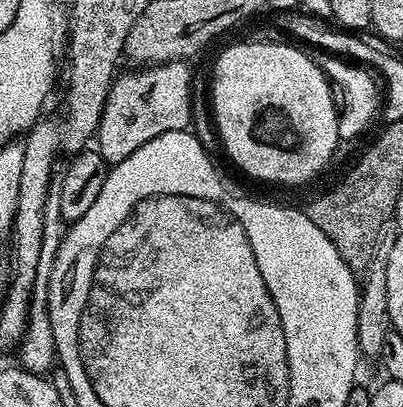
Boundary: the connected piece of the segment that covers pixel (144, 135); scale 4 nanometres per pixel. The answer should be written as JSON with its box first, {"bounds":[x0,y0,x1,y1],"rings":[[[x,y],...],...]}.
{"bounds":[93,61,193,165],"rings":[[[183,61],[156,63],[116,74],[99,118],[99,130],[93,136],[94,142],[99,142],[99,156],[108,165],[125,161],[125,157],[137,153],[141,145],[153,141],[153,137],[161,137],[161,133],[186,131],[191,127],[193,80],[187,66]]]}

